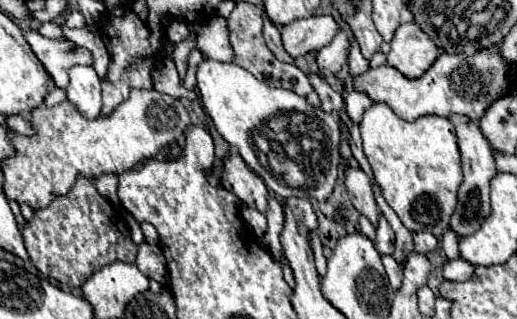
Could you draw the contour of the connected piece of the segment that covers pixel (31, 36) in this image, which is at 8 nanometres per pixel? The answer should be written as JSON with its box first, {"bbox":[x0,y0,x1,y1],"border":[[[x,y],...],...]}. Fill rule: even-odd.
{"bbox":[26,30,94,88],"border":[[[36,30],[26,32],[26,40],[36,54],[36,58],[44,64],[44,68],[50,72],[58,88],[66,88],[68,82],[68,70],[76,64],[86,64],[94,66],[92,52],[86,48],[74,44],[68,38],[46,38]]]}

